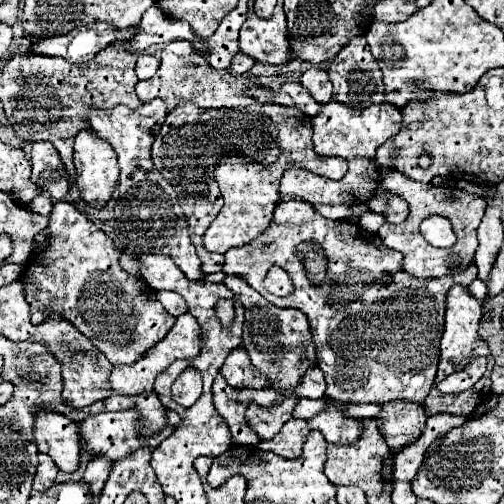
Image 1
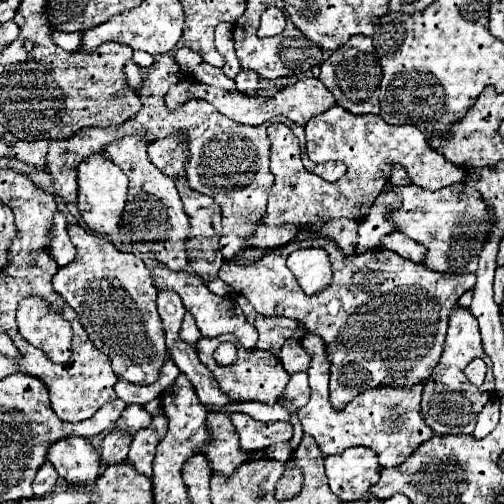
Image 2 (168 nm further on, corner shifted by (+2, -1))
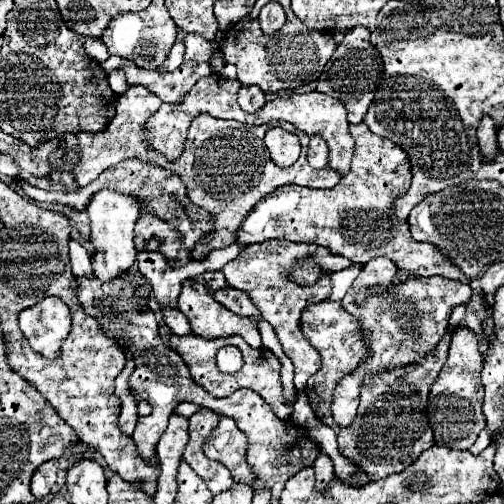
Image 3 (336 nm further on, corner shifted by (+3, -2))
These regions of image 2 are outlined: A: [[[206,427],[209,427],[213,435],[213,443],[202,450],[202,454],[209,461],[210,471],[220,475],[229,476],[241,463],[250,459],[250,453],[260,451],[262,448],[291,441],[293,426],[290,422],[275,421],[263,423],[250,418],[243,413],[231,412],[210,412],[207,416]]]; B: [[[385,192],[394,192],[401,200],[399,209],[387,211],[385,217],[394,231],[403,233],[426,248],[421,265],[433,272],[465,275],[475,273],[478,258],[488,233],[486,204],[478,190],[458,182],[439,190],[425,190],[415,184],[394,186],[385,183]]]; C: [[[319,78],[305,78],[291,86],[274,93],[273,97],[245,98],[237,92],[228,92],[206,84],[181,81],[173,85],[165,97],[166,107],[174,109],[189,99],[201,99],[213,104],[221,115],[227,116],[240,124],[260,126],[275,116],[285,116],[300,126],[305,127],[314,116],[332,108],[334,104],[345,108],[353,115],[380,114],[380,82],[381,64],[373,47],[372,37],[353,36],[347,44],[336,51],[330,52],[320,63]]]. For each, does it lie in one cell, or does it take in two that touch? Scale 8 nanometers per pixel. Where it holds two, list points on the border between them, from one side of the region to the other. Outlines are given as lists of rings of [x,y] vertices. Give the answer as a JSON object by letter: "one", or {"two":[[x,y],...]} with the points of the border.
{"A":{"two":[[229,412],[228,418],[236,432],[239,444],[249,453]]},"B":"one","C":{"two":[[319,78],[332,93],[333,99],[336,102]]}}

